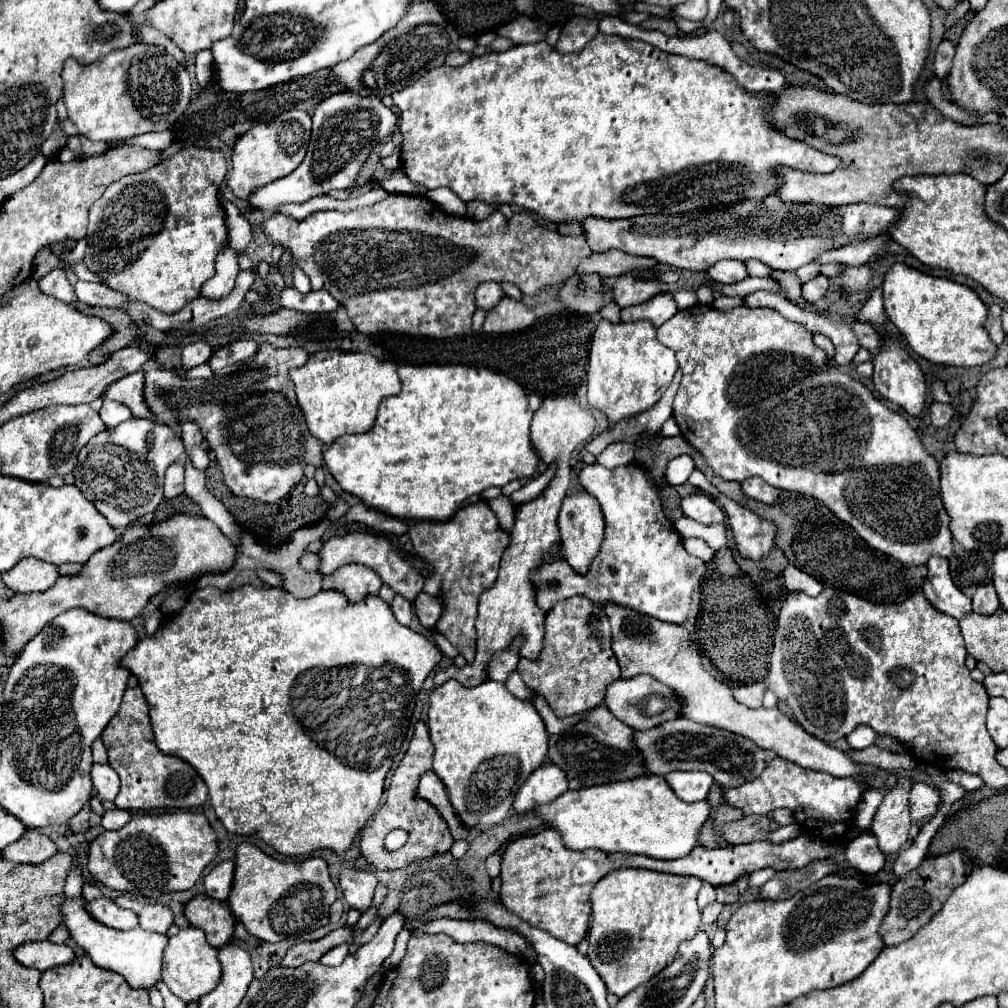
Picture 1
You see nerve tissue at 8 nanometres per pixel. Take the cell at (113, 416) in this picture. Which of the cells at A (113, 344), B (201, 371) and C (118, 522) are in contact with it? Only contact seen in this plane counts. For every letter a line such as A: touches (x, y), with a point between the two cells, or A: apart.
A: apart
B: apart
C: touches (120, 423)

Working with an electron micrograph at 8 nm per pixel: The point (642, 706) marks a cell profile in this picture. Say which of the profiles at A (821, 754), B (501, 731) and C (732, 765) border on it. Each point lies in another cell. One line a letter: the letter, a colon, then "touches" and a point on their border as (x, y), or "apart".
A: touches (661, 683)
B: apart
C: touches (658, 724)

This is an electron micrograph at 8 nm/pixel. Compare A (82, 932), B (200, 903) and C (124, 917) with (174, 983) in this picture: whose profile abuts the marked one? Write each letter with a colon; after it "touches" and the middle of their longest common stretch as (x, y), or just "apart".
A: touches (163, 960)
B: touches (205, 936)
C: apart

